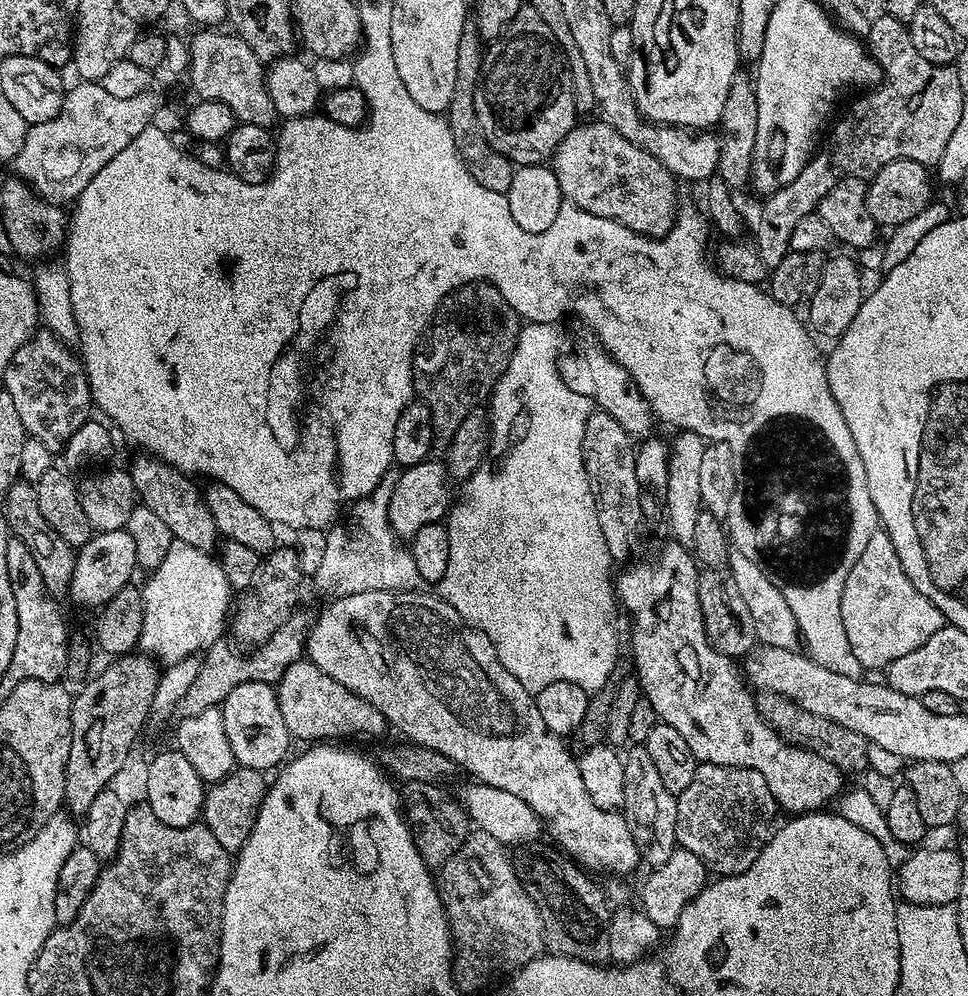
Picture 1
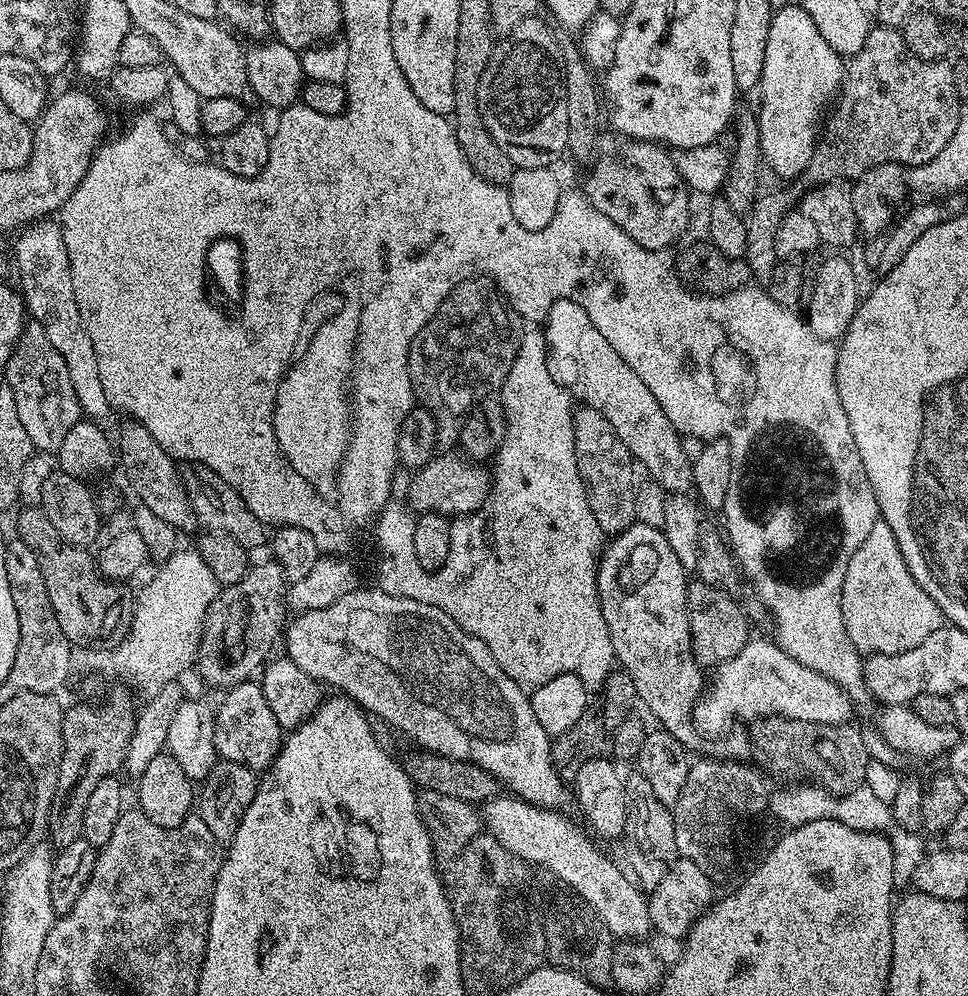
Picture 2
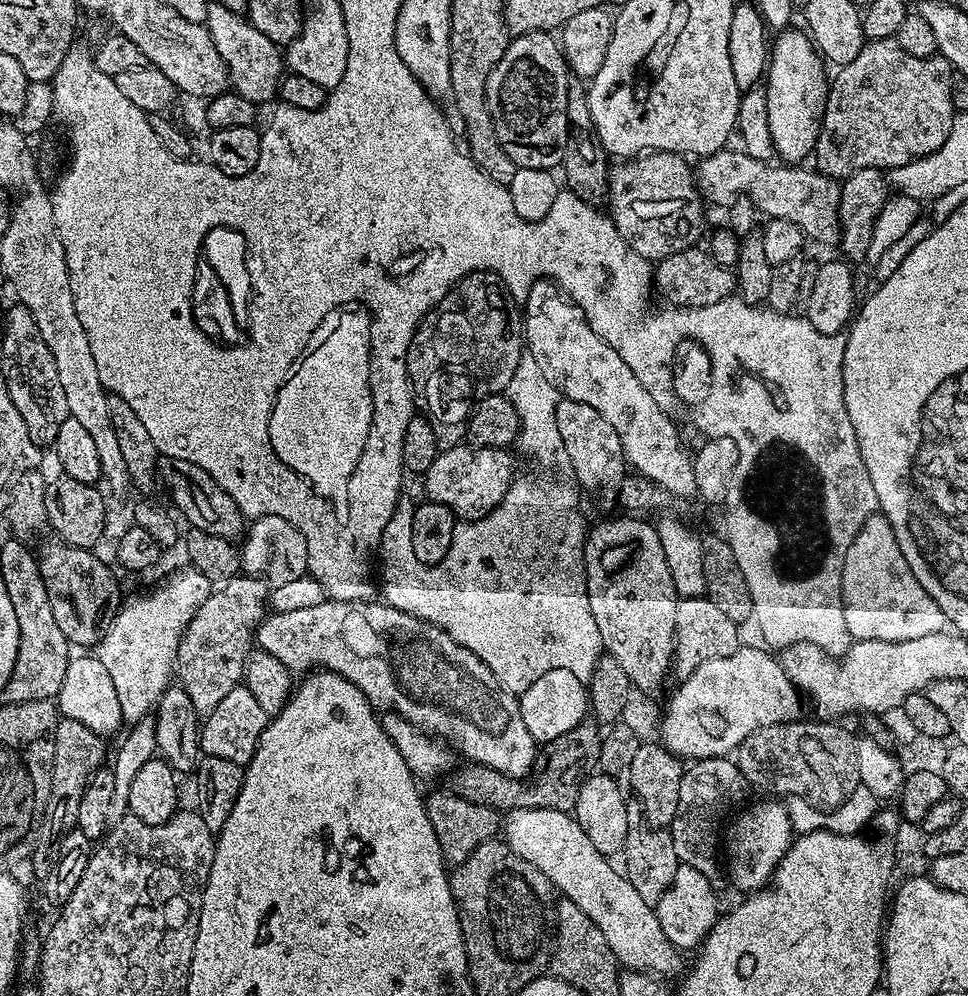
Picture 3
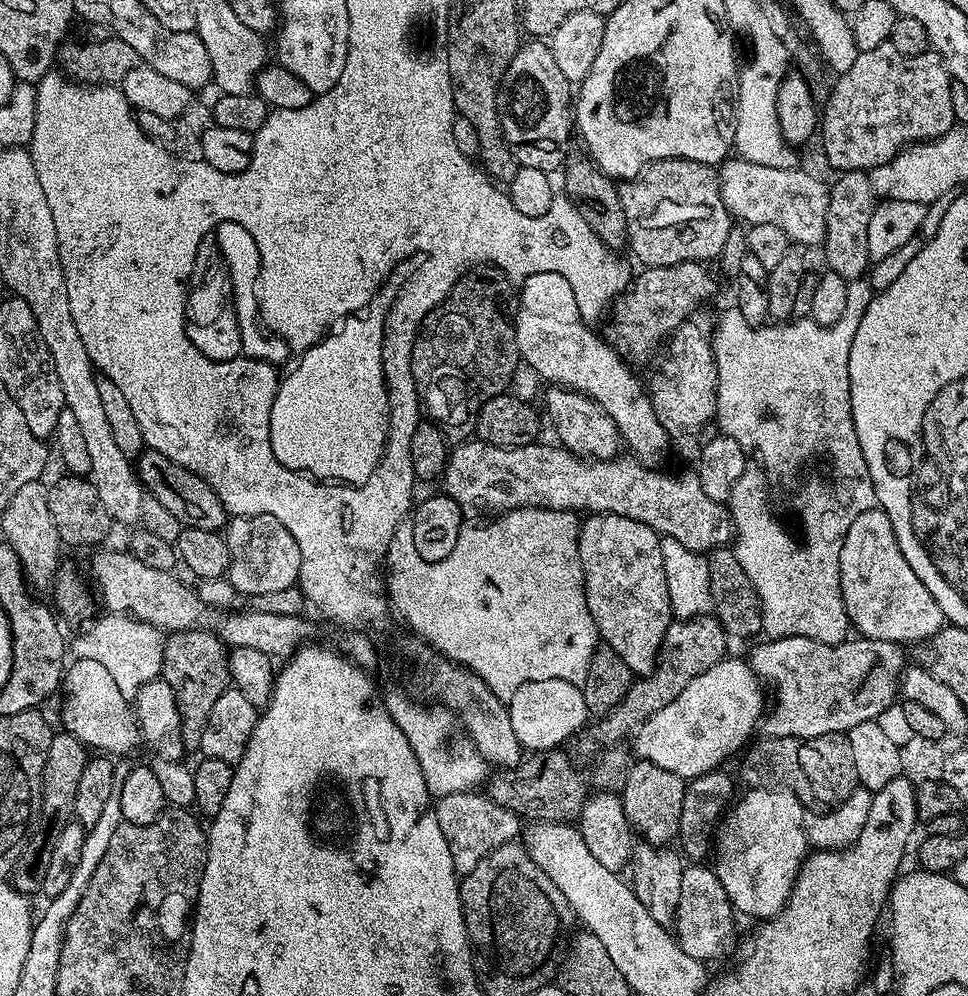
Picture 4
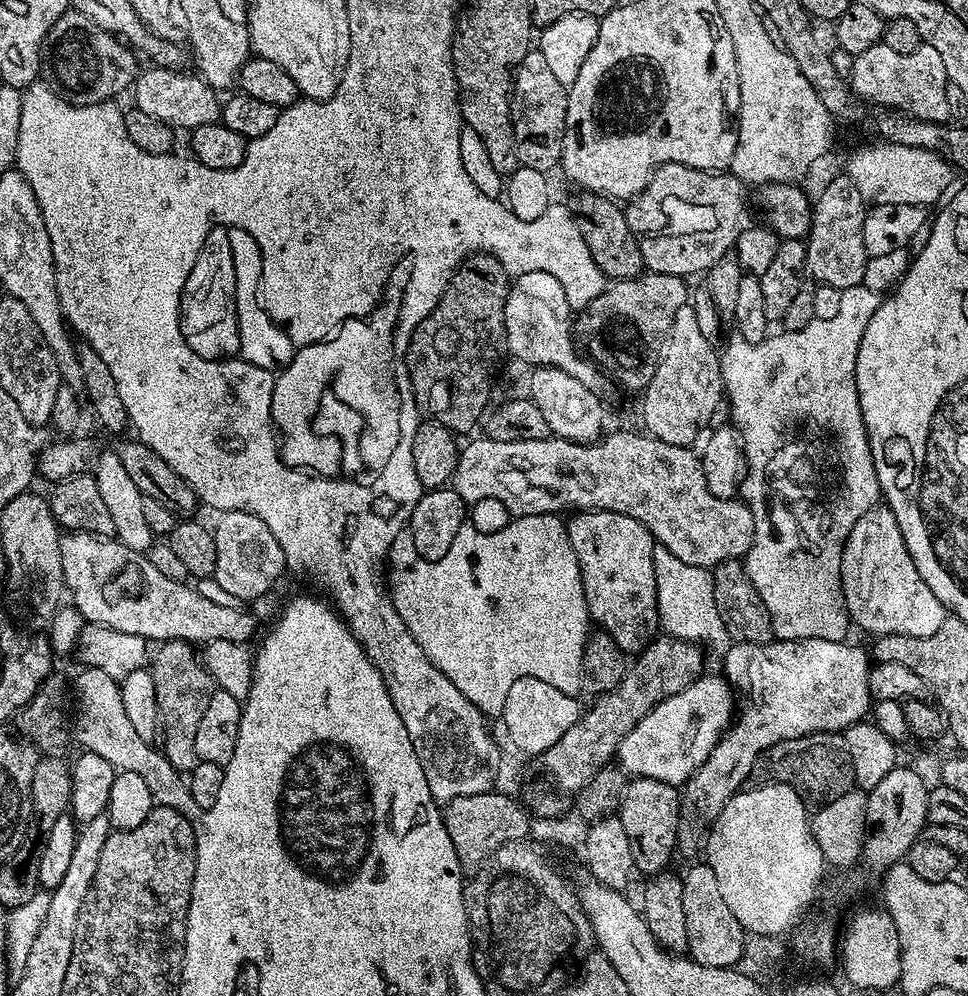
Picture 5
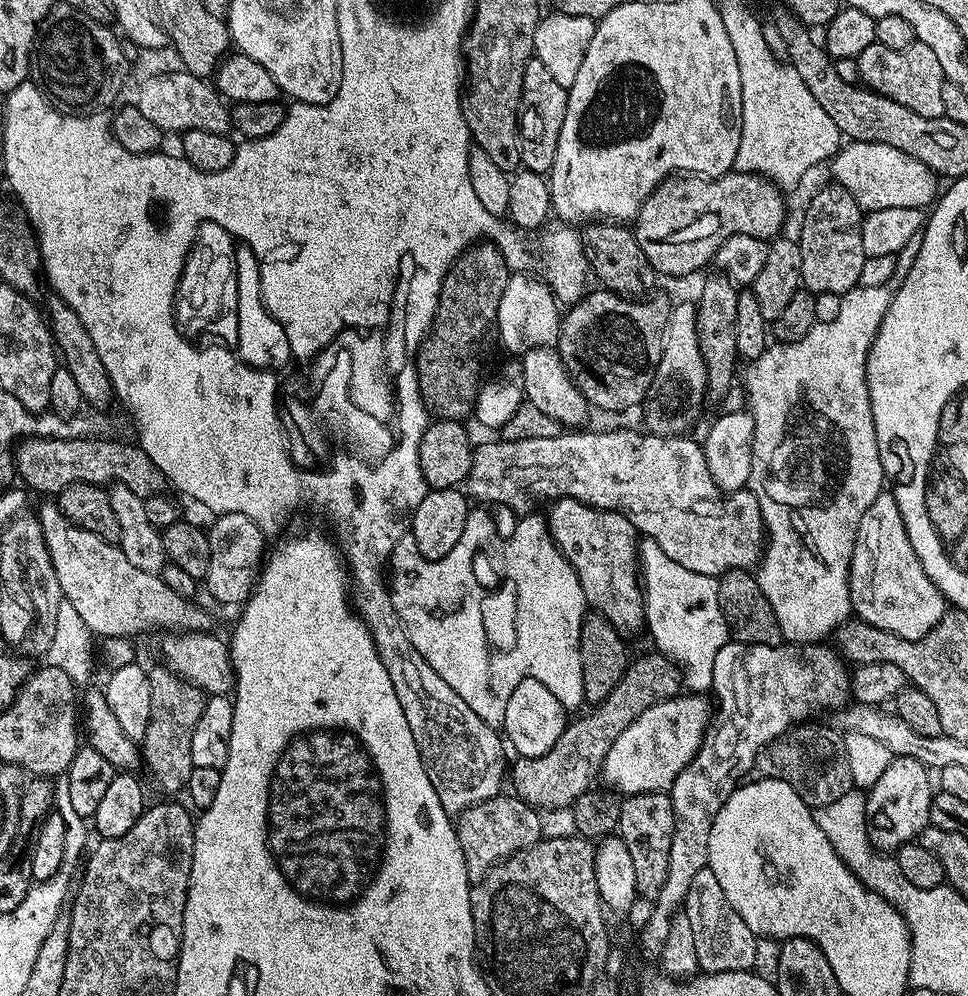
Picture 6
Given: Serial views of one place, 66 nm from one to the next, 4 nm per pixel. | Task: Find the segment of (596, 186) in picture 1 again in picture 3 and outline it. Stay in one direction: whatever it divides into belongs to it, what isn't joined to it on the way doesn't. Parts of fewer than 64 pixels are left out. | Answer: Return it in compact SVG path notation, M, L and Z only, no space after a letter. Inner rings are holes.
M651 151L647 154L641 154L635 158L625 159L623 162L611 169L608 173L608 198L606 201L607 207L612 207L612 212L610 211L611 219L616 221L616 228L620 231L620 237L627 242L632 249L635 250L642 258L646 258L649 262L659 262L664 260L670 254L678 254L682 250L693 247L694 242L700 235L704 232L704 208L705 205L702 203L702 195L700 189L696 187L696 178L694 175L693 165L685 159L681 153L678 152L654 152Z

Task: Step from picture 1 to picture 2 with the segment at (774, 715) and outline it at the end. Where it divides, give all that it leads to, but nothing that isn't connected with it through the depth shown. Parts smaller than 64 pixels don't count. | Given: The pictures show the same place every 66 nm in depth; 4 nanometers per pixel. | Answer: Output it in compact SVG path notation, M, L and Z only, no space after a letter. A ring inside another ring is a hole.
M765 716L755 725L750 739L755 751L764 755L765 762L774 771L784 776L800 776L796 778L813 783L832 796L841 796L863 785L870 759L863 734L852 727L851 723L823 724L785 716Z

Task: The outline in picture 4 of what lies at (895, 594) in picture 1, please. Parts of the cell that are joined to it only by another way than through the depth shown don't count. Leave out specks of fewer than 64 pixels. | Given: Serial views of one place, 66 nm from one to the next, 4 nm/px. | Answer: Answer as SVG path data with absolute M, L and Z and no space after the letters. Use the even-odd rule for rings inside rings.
M879 506L858 514L842 542L840 596L851 627L870 640L889 640L908 646L911 640L931 640L946 624L938 602L934 602L934 594L922 586L922 578L906 562L894 526Z

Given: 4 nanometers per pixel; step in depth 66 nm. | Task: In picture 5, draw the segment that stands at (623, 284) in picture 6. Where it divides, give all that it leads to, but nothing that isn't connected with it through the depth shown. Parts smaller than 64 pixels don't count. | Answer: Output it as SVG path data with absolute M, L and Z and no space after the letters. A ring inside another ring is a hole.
M583 190L575 193L577 196L570 203L570 211L576 218L576 225L582 230L582 238L586 238L586 246L590 246L590 254L596 259L596 264L604 271L609 281L632 280L645 271L644 259L640 242L632 235L625 209L617 201L607 197L599 196L596 192Z

